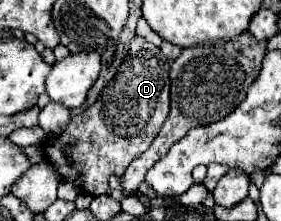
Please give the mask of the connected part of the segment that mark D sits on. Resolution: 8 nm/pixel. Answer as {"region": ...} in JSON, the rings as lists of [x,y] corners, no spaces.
{"region":[[[134,37],[130,51],[114,79],[104,87],[102,95],[86,111],[72,117],[64,133],[54,143],[44,143],[46,157],[58,167],[58,173],[90,195],[104,195],[108,191],[108,177],[122,175],[124,169],[142,155],[170,111],[170,61],[152,43]]]}

